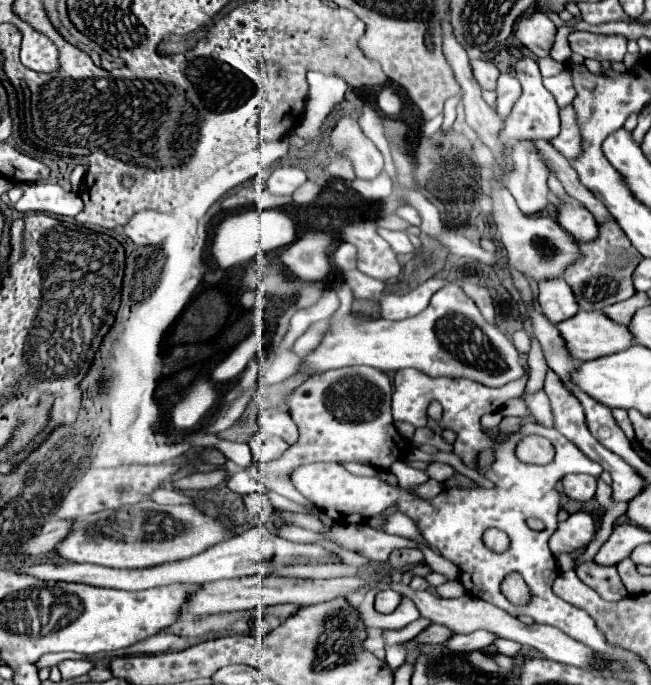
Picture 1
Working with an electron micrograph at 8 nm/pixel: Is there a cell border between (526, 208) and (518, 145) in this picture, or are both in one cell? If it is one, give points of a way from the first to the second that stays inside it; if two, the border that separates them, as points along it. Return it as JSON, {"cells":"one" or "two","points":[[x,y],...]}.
{"cells":"one","points":[[521,177]]}

